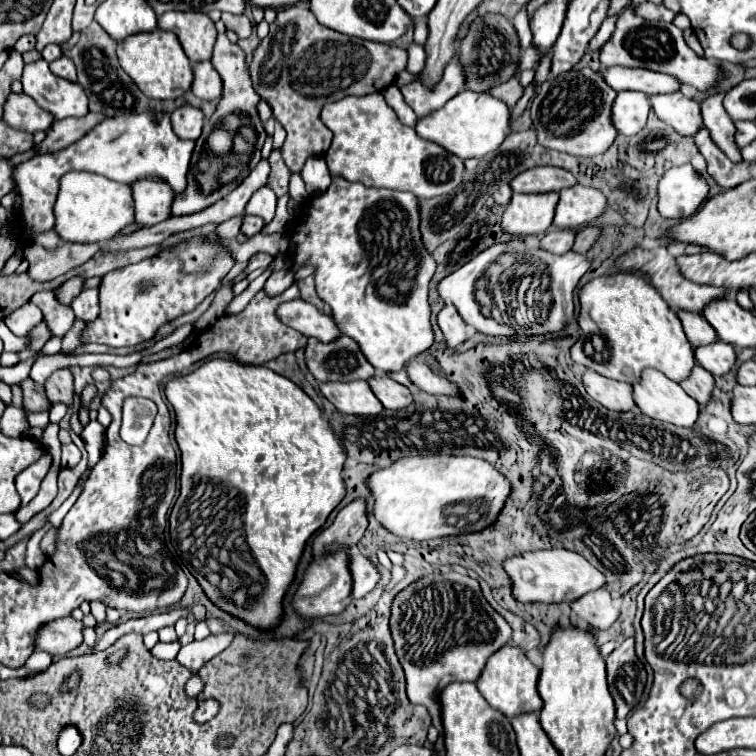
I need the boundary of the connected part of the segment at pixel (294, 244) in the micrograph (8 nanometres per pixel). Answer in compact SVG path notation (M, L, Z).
M333 178L331 186L323 192L323 194L315 194L305 202L305 214L301 220L295 220L295 226L291 226L289 230L289 240L291 240L291 248L289 254L293 258L295 264L315 264L315 286L317 286L317 294L319 298L329 304L333 308L333 318L339 324L341 332L349 338L353 338L359 348L363 350L365 358L379 370L379 372L399 372L407 366L407 362L415 356L419 356L421 352L429 350L435 344L435 330L431 324L431 306L429 306L429 280L435 274L435 260L431 258L431 254L427 254L423 242L421 242L421 234L419 234L419 208L417 208L417 198L413 194L407 192L399 192L399 190L387 190L387 188L367 188L359 182L347 182L345 178Z

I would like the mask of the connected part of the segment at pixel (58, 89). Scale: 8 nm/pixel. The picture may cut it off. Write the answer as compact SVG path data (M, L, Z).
M37 60L25 66L23 92L29 94L43 110L51 112L57 120L87 114L87 96L77 82L57 78L45 60Z

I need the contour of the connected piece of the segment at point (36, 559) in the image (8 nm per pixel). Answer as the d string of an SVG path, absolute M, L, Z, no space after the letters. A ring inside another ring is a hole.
M47 524L43 530L35 532L35 534L31 536L31 540L27 542L27 552L25 552L25 566L27 566L29 570L33 570L33 572L37 572L37 570L41 568L41 564L47 560L47 558L45 558L45 554L41 552L41 548L39 548L39 542L41 542L43 534L45 534L49 528L51 528L51 524Z

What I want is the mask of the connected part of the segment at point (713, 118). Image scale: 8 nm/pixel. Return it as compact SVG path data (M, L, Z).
M715 92L701 102L703 120L711 134L711 140L717 144L717 148L721 148L731 160L741 162L739 146L735 146L735 142L733 142L735 126L733 126L733 120L727 116L721 100L723 100L723 92Z

